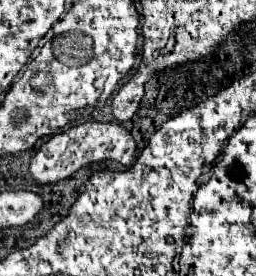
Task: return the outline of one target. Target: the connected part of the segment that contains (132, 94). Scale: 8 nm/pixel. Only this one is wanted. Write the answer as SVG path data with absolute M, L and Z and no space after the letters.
M138 70L138 74L128 84L124 84L112 98L112 114L118 122L126 122L136 114L140 100L144 96L144 86L152 72L156 70Z

